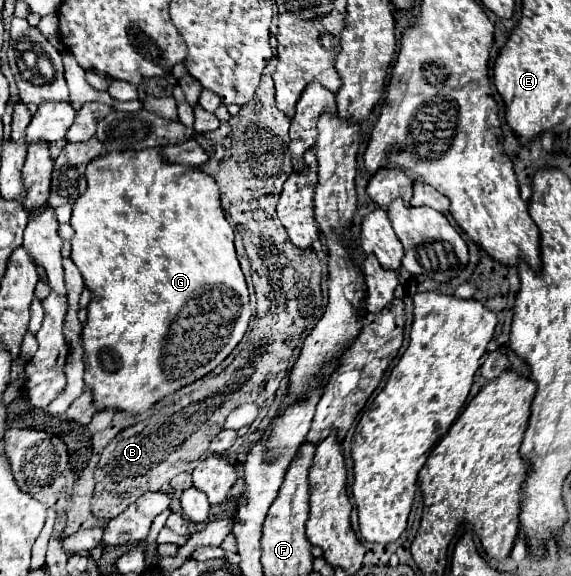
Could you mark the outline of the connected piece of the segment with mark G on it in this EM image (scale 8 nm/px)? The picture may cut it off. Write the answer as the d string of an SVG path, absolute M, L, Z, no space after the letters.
M146 149L146 151L110 151L106 155L100 155L88 163L86 169L86 191L76 199L70 225L74 229L72 243L72 261L80 269L84 277L86 289L92 293L92 299L88 303L88 319L82 329L82 345L84 345L84 383L90 385L94 405L98 409L116 409L130 415L146 413L156 405L156 401L162 401L164 397L176 393L176 389L182 389L184 385L190 385L192 381L198 381L206 373L210 373L214 367L218 367L238 345L238 341L244 337L248 321L250 321L250 301L248 301L248 287L244 273L240 269L240 263L236 259L234 251L234 233L230 223L226 221L216 181L196 171L188 165L170 165L160 157L158 149Z

